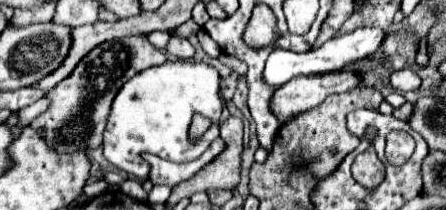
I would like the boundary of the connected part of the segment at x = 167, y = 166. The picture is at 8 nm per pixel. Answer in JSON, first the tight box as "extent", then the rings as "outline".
{"extent":[144,137,224,187],"outline":[[[218,137],[206,151],[204,155],[200,155],[198,159],[190,161],[190,163],[172,163],[172,161],[164,161],[164,159],[158,159],[156,155],[150,155],[146,153],[144,159],[148,159],[148,163],[152,165],[152,171],[150,171],[150,181],[154,185],[160,185],[160,183],[166,183],[170,187],[178,185],[180,181],[186,181],[190,179],[192,175],[196,175],[204,165],[208,165],[216,155],[220,155],[224,151],[224,141]]]}

